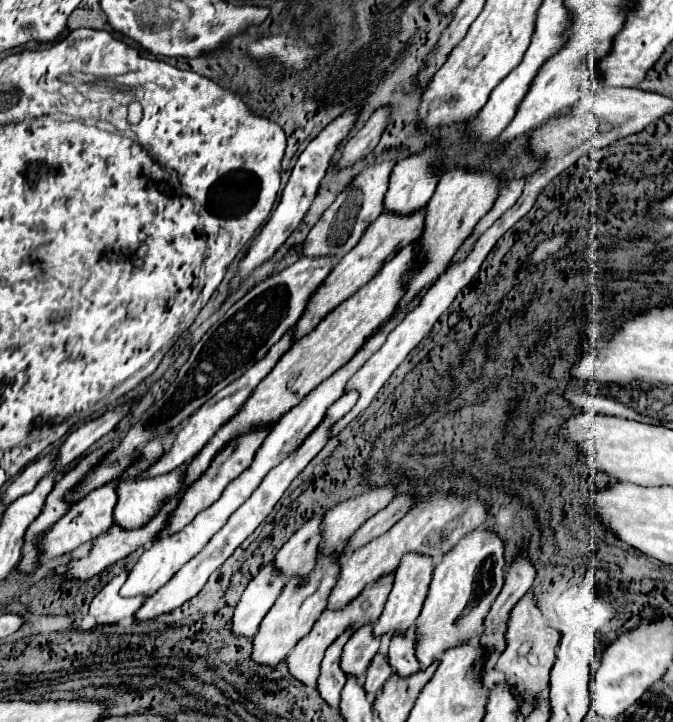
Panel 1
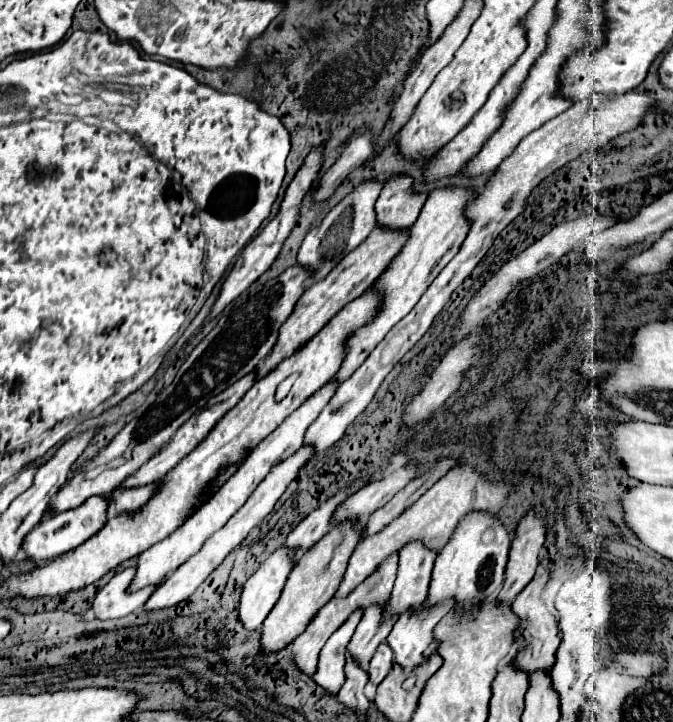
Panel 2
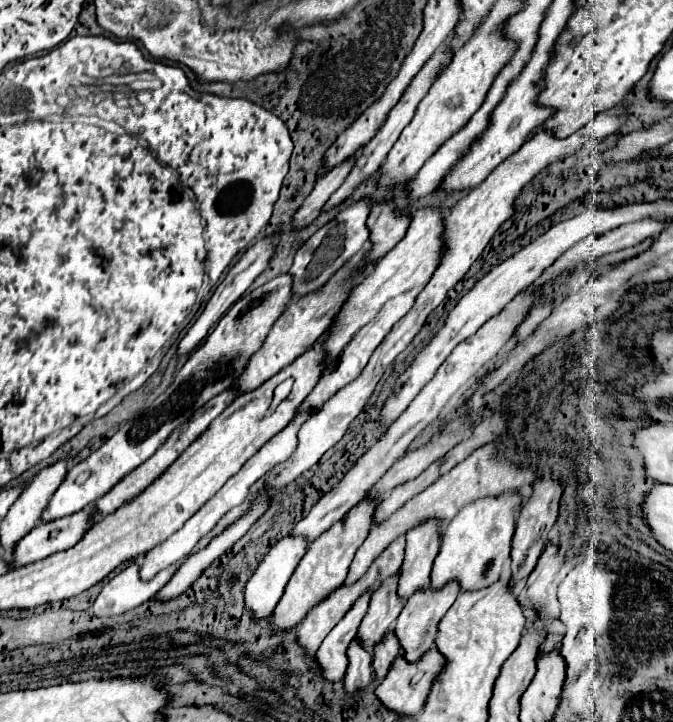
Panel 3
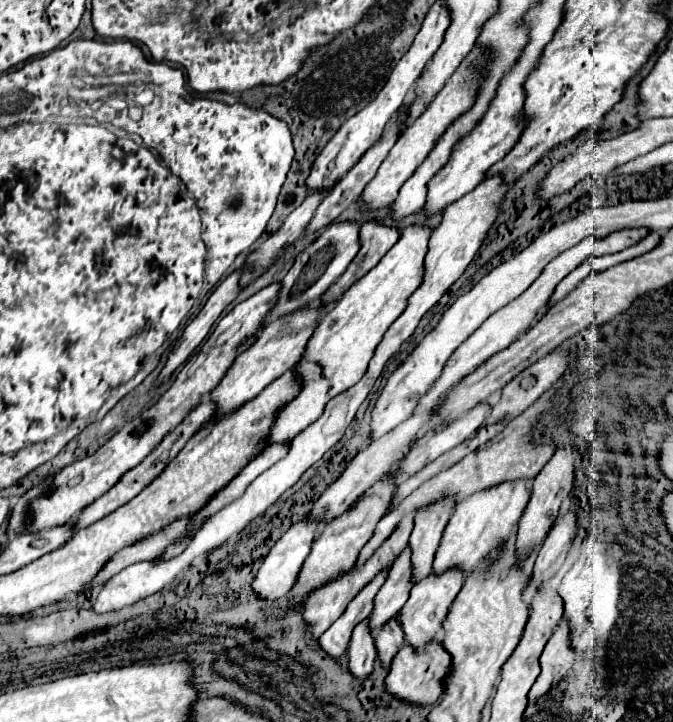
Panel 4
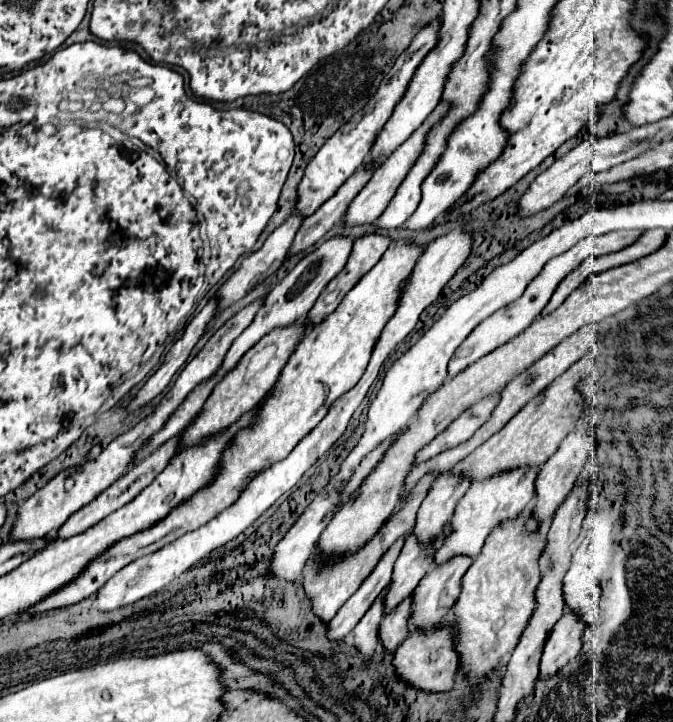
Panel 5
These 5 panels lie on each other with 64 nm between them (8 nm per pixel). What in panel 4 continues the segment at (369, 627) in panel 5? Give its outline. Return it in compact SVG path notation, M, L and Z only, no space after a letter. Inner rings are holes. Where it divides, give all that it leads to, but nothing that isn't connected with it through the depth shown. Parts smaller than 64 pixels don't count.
M360 622L354 628L350 646L348 646L348 668L350 674L356 680L368 678L376 660L376 648L372 636L368 636L368 628L364 628L364 622Z

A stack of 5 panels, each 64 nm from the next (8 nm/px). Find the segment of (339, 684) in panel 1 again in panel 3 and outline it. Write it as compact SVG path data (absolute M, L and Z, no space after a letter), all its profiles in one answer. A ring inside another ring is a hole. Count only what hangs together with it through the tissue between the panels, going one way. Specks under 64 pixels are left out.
M368 592L368 596L362 596L362 600L356 600L356 604L352 606L352 612L348 612L348 616L344 616L344 620L340 620L340 624L336 624L336 628L324 638L320 650L316 652L316 660L320 664L318 666L320 676L324 680L340 682L344 678L344 672L348 666L346 650L356 636L356 628L360 626L364 612L368 610L370 596L372 594Z

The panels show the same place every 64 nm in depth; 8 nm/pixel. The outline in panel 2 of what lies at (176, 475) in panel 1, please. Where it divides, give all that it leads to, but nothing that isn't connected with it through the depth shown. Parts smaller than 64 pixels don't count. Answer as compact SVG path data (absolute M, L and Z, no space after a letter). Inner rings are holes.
M158 482L138 486L138 488L114 488L112 498L114 498L114 512L116 514L134 514L136 508L142 508L154 494L158 492Z

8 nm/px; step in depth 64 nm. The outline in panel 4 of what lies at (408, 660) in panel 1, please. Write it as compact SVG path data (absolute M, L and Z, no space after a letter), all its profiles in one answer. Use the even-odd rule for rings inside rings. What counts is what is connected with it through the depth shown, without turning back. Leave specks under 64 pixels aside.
M450 572L448 576L428 576L428 580L422 580L410 590L410 598L400 610L398 622L404 632L404 642L410 644L414 652L422 652L426 644L430 644L432 640L440 640L442 636L440 624L444 622L444 616L448 614L448 608L454 602L456 594L460 592L462 584L464 576L460 576L460 572Z

